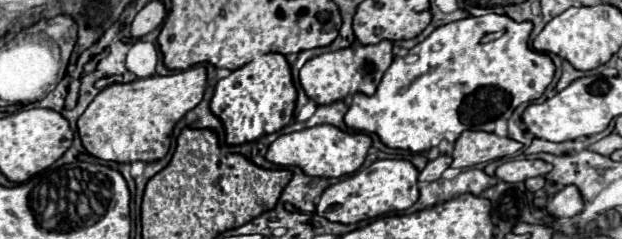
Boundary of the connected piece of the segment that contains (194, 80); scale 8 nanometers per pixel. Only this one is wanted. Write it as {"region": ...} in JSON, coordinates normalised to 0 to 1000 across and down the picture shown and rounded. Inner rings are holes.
{"region":[[[317,268],[285,310],[246,310],[240,326],[220,326],[204,351],[178,351],[166,368],[124,502],[137,628],[178,678],[259,669],[272,636],[281,519],[323,427],[330,343],[330,276]]]}

